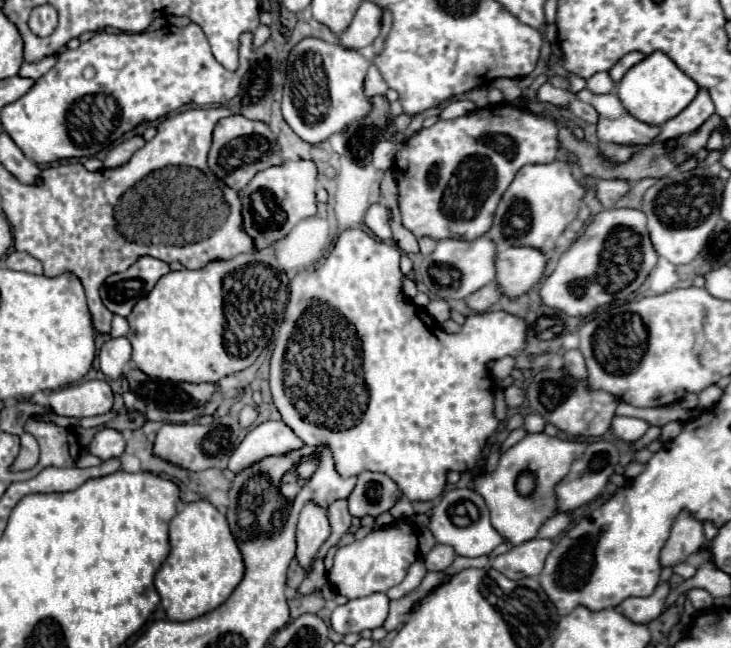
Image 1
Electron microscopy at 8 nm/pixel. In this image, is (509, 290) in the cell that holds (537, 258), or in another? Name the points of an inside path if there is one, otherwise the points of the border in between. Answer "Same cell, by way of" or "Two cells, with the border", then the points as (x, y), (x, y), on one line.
Same cell, by way of (528, 277)

